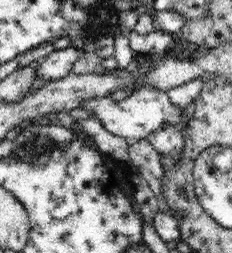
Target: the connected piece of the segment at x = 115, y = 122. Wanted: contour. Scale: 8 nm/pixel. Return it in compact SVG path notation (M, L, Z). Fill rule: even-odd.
M144 86L118 102L112 100L111 96L84 99L81 102L81 107L92 114L92 121L103 123L108 132L125 138L129 145L142 140L142 138L147 138L150 132L165 128L169 124L182 130L187 127L190 120L184 117L183 109L176 108L171 104L167 92L155 90L152 86Z

